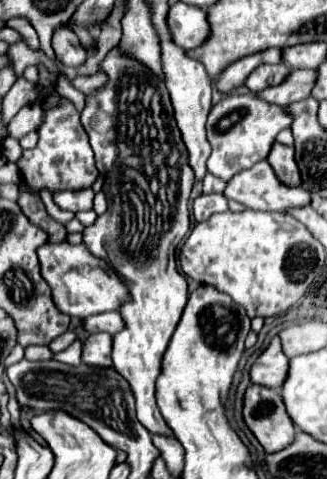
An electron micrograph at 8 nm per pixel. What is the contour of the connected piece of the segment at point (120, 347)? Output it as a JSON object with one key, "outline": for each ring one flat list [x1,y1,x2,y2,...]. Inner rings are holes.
{"outline":[[119,49,109,51,101,69,109,75,109,83,97,91,93,97,87,97,87,105,83,109,83,127,91,139,91,147,95,151,97,169,105,173,103,191,107,195,107,213,101,215,91,227,83,231,83,243,89,251,103,261,109,261,117,275,125,279,125,285,131,291,133,301,125,303,119,311,125,319,125,329,113,337,113,367,123,375,131,391,135,395,137,419,151,435,173,437,173,431,161,417,155,403,155,381,161,375,161,359,171,341,171,335,181,319,181,313,187,303,187,281,177,271,175,251,179,241,189,233,189,195,193,189,193,169,189,167,189,155,185,143,181,139,179,127,173,119,173,107,169,101,167,87,149,73,137,61,129,61,119,55],[93,125,103,125,105,129,97,129]]}

